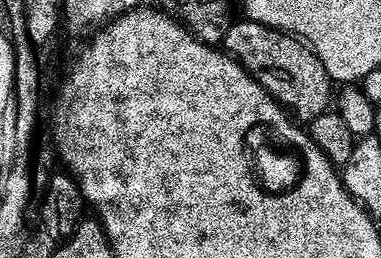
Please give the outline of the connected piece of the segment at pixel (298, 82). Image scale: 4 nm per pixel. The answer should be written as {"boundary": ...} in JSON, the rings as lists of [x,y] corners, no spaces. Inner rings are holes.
{"boundary":[[[245,17],[239,20],[239,23],[238,20],[231,22],[228,30],[222,35],[221,46],[226,54],[233,55],[295,120],[309,121],[328,110],[332,103],[332,80],[314,48],[286,31],[260,25]]]}

